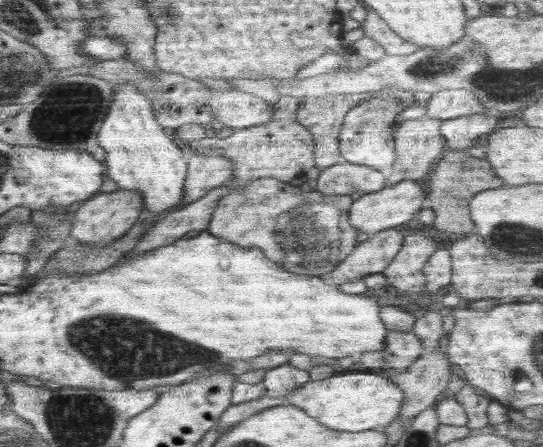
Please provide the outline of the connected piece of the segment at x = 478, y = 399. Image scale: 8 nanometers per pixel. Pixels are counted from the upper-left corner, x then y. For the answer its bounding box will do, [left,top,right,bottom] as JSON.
[453,383,491,431]

